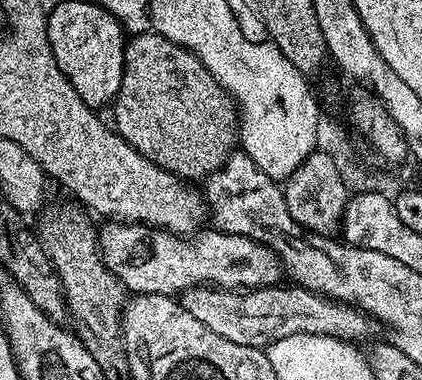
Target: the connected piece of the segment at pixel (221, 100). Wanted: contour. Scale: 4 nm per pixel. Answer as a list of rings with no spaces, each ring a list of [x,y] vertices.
[[[139,32],[126,41],[124,74],[118,95],[112,101],[113,127],[144,158],[148,158],[164,171],[171,172],[179,180],[202,182],[224,166],[230,153],[235,151],[238,139],[238,106],[233,96],[224,91],[204,62],[188,49],[173,44],[168,38],[155,32]]]

